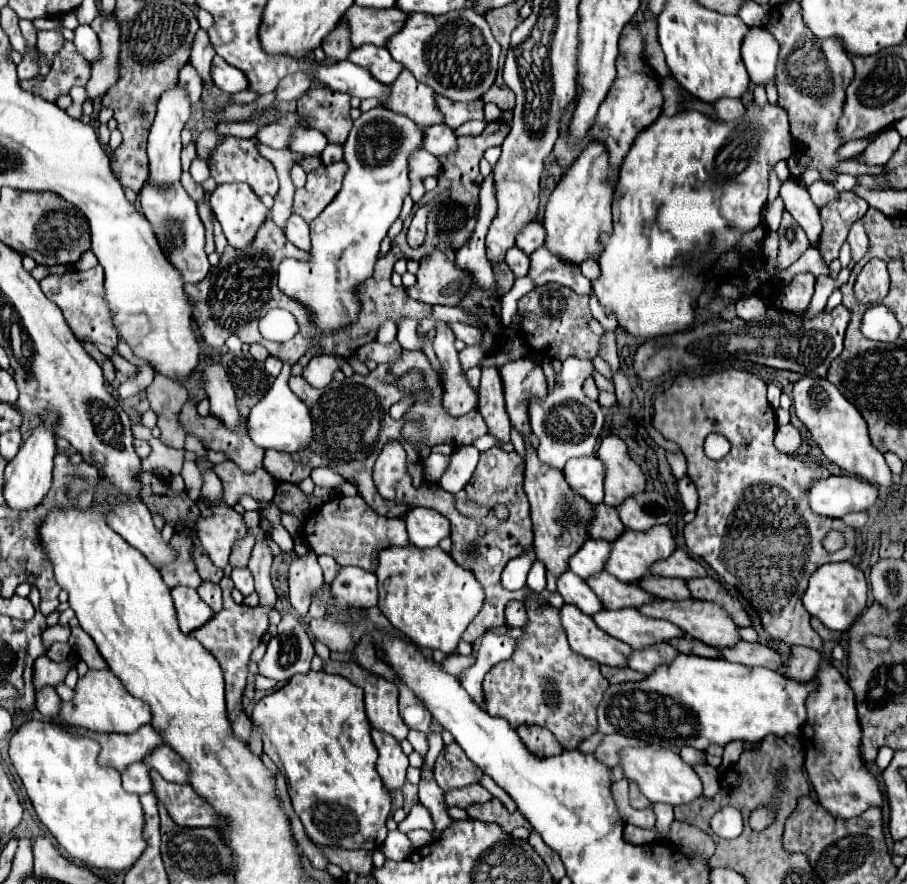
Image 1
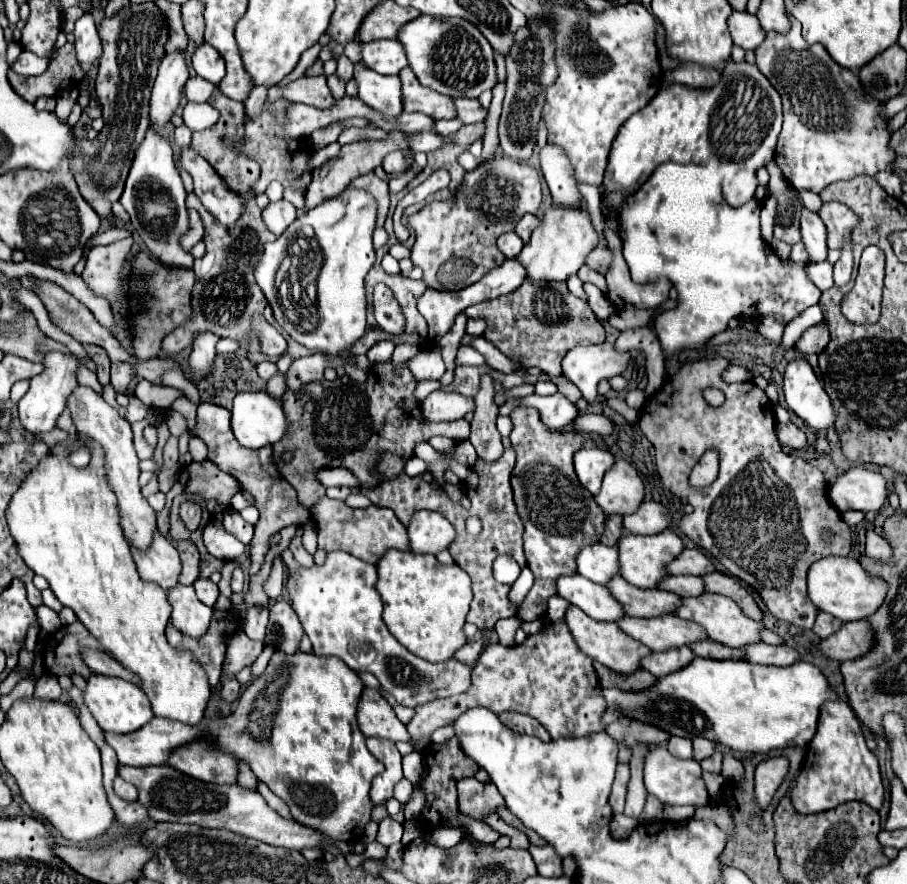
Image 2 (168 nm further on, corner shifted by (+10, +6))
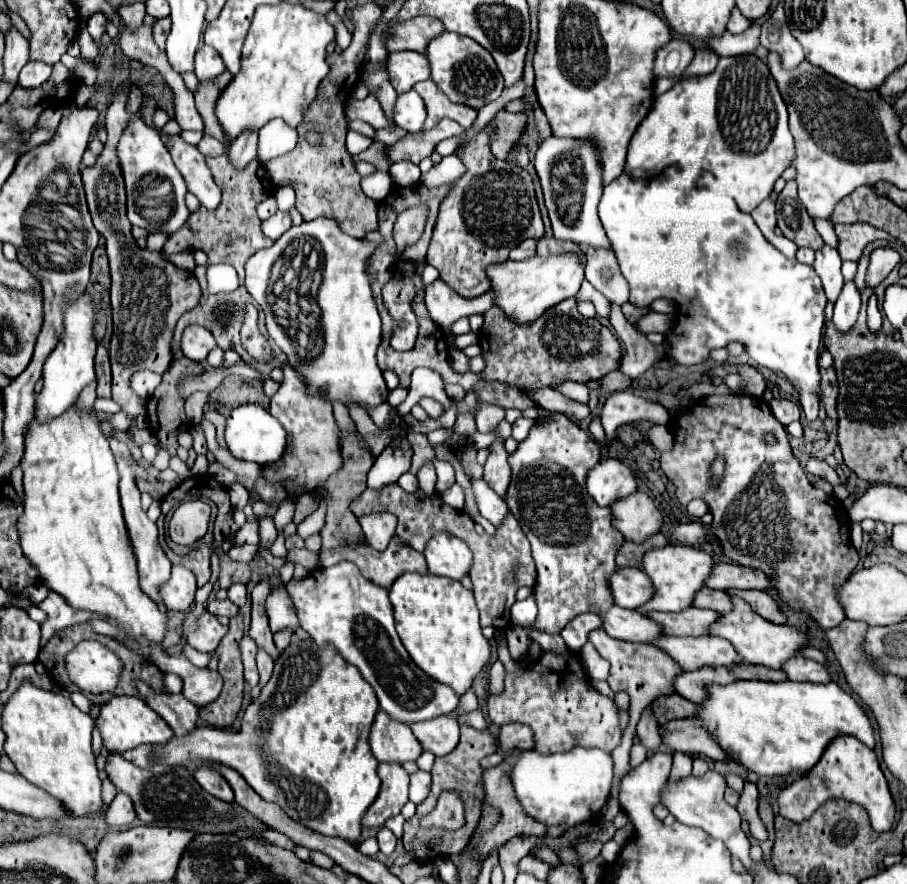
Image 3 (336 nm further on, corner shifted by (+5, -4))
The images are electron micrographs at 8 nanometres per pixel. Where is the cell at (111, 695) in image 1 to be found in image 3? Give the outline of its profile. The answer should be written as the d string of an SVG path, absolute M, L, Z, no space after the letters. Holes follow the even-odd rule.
M114 696L110 702L106 702L102 706L100 716L96 718L96 726L102 734L102 738L106 740L104 748L108 752L120 752L120 754L126 750L132 750L136 746L142 746L142 744L162 746L174 736L174 732L164 722L164 718L160 718L146 702L142 702L136 696Z

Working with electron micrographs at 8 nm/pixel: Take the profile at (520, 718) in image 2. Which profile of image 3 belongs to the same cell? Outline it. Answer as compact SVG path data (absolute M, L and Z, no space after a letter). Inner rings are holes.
M504 724L498 736L502 752L512 750L532 750L534 748L534 734L526 724Z

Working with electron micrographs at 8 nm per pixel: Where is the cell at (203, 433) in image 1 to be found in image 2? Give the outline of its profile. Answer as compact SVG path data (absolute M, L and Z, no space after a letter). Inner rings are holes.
M201 402L197 408L197 424L193 428L193 434L199 436L209 448L209 460L215 462L223 472L229 472L231 476L235 476L243 490L253 494L255 502L253 506L259 510L261 518L255 526L255 536L251 540L251 574L255 574L267 554L267 540L269 536L273 536L275 532L279 532L281 528L289 526L289 524L305 524L309 520L309 510L305 510L303 504L299 504L295 488L281 478L281 474L277 472L275 464L273 464L272 447L270 445L264 446L258 450L249 450L243 448L241 444L237 444L237 438L231 432L229 426L229 416L231 412L223 406L211 404L211 402Z

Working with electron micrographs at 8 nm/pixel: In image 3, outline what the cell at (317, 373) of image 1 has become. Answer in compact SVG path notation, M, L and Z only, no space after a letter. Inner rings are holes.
M284 366L284 382L280 384L278 392L272 396L268 412L278 418L278 422L284 426L286 436L290 438L282 458L274 464L264 466L264 480L268 484L282 484L284 482L296 482L300 492L312 492L322 482L336 474L342 468L342 452L340 452L340 432L332 416L332 404L322 394L308 396L306 384L300 380L300 376L290 368Z

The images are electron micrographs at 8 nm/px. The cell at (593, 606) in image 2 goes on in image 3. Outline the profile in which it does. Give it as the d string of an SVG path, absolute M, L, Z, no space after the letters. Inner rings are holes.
M612 606L608 612L600 612L604 620L604 630L612 638L626 640L626 642L642 642L652 644L656 638L664 636L662 626L652 618L644 618L634 610L626 610L620 606Z

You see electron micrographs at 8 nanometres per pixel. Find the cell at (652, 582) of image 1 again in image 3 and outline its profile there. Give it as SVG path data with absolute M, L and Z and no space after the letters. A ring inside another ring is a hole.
M702 588L694 598L694 606L696 608L710 608L720 614L726 614L732 610L732 602L730 602L728 592L712 590L712 588Z

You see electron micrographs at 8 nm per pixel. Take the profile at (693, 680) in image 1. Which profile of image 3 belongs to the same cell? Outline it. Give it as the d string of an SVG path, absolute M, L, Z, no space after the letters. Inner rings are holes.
M738 680L728 686L708 686L708 698L700 704L700 718L704 728L718 740L722 750L732 760L744 764L748 770L760 776L788 776L792 772L806 774L822 758L828 744L838 736L854 736L868 748L874 748L874 728L862 706L846 694L834 682L812 684L812 682L758 682Z

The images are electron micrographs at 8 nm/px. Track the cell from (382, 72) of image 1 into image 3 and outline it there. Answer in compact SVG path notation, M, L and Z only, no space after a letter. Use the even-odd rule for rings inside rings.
M396 52L396 54L390 54L388 74L394 90L398 94L404 94L412 90L416 82L430 78L430 64L426 62L424 54Z

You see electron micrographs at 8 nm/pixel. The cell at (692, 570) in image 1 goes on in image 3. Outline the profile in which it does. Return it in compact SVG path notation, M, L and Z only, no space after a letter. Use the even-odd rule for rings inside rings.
M716 564L710 578L706 580L708 588L714 590L770 590L770 578L762 570L754 570L738 564Z

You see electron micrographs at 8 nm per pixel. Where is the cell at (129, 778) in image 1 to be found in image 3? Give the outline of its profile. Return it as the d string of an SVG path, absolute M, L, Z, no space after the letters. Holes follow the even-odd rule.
M116 794L116 798L110 802L106 816L104 816L108 826L126 826L136 820L136 812L132 806L132 800L126 794Z

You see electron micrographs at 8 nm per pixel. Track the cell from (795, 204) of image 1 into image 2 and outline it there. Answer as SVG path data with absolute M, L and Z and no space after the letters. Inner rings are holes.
M803 206L801 210L801 236L803 236L803 244L811 256L811 262L821 262L827 258L827 244L825 244L825 236L827 236L827 230L825 230L825 224L823 220L807 210Z

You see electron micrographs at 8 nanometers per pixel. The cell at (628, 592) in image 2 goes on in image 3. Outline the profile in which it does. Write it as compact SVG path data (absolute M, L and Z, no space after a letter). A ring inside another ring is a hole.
M690 606L682 612L654 612L648 614L648 618L662 624L664 634L670 636L708 636L710 626L720 618L720 614Z

